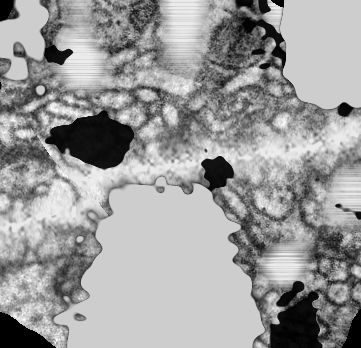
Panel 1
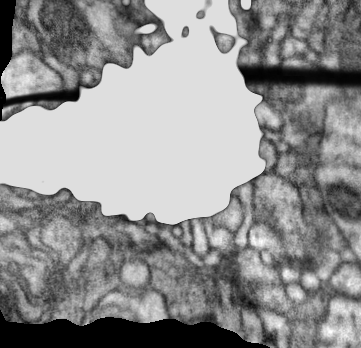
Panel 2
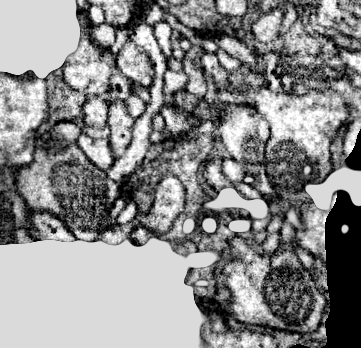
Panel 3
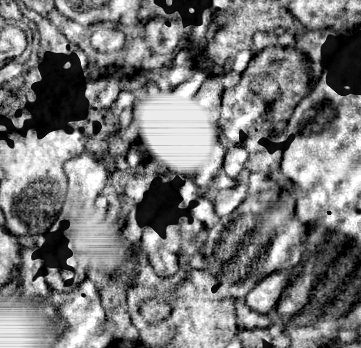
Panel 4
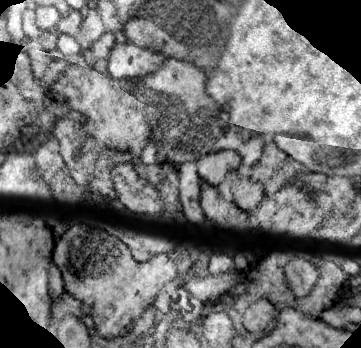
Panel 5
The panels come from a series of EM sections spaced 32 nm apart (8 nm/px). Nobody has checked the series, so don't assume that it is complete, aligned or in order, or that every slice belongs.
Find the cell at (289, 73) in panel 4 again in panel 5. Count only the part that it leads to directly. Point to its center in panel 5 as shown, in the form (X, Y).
(351, 211)

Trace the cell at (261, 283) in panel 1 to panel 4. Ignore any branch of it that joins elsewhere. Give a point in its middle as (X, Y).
(247, 321)

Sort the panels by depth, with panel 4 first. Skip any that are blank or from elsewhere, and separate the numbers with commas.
4, 5, 3, 2, 1

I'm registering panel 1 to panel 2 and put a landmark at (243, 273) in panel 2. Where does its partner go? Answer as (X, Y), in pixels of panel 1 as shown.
(34, 159)

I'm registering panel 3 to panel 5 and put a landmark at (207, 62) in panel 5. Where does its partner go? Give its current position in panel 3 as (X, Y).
(9, 180)

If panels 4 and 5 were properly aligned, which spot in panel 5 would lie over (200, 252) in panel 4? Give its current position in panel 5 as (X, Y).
(156, 158)

